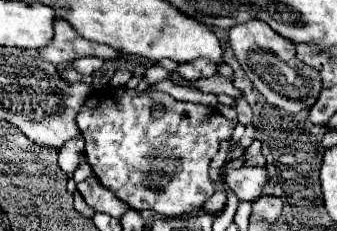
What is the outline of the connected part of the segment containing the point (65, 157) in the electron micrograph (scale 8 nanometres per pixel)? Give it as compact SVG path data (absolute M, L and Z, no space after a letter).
M82 135L78 137L74 137L74 139L70 139L68 143L64 143L62 145L62 149L60 149L60 159L58 159L58 163L60 163L60 167L68 173L68 175L72 175L74 171L76 171L76 167L80 165L80 155L84 153L85 150L85 139Z

